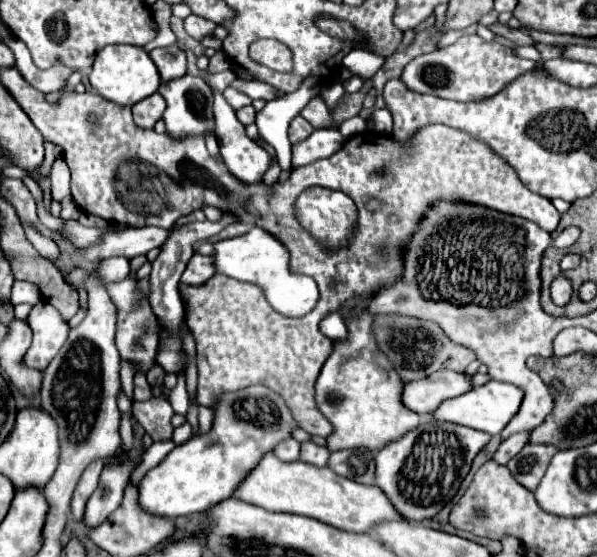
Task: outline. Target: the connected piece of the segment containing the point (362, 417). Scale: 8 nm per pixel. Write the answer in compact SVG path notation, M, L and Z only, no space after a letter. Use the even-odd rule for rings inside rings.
M347 302L343 310L349 338L347 342L335 342L333 354L323 364L321 374L315 382L317 408L333 424L333 432L331 436L327 436L329 452L363 446L369 450L379 450L399 440L421 422L419 414L403 406L403 382L395 374L395 370L391 370L391 362L387 362L387 356L383 356L375 346L375 338L371 332L373 318L367 314L367 310L351 314L351 306L353 302Z

